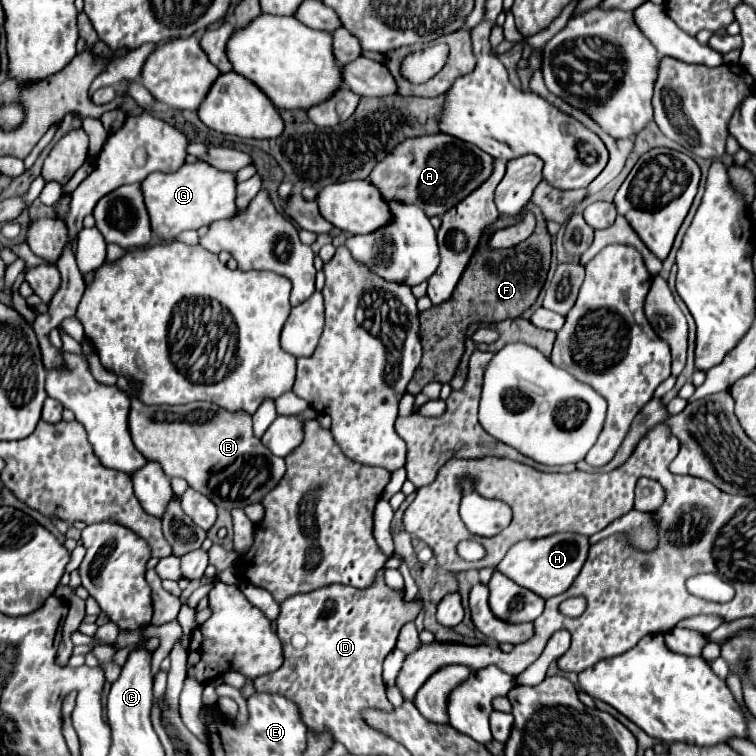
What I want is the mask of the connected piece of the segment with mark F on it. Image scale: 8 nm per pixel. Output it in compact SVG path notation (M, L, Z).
M536 211L536 231L522 243L510 247L510 249L492 249L488 245L488 239L496 229L510 227L516 221L510 221L508 217L500 215L500 221L486 229L486 233L480 239L480 245L476 253L472 255L458 287L454 289L454 295L444 301L442 305L432 305L430 309L420 313L420 339L422 339L422 361L408 383L408 393L416 395L422 391L424 385L430 381L450 383L450 379L456 373L456 367L460 363L460 357L464 353L464 341L466 341L466 329L472 323L498 323L504 319L520 317L526 309L530 309L538 293L546 281L546 273L550 267L552 257L552 237L546 229L546 221L540 211Z

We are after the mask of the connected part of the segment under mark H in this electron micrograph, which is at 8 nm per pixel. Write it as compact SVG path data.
M572 531L552 533L548 537L540 537L534 541L520 541L500 561L500 573L510 577L514 583L534 591L536 595L548 599L564 593L572 585L572 581L578 577L588 557L588 549L590 549L590 539L586 535Z

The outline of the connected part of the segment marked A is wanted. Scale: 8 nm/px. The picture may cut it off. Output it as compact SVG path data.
M438 133L402 141L374 167L370 183L382 191L386 201L418 205L430 217L442 217L448 209L456 207L462 199L476 191L492 175L492 169L492 155L484 153L476 145L466 145L452 135Z

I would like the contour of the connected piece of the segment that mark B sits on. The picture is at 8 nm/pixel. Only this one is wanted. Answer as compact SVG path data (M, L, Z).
M118 379L118 387L130 395L130 419L128 427L132 433L132 441L136 449L152 461L158 461L166 473L166 477L182 477L188 485L200 493L204 493L216 507L224 509L244 509L252 503L260 503L266 493L270 493L284 477L286 465L282 457L272 455L262 441L252 431L252 415L246 411L226 411L210 401L194 401L188 405L146 405L140 399L134 399L126 379Z

